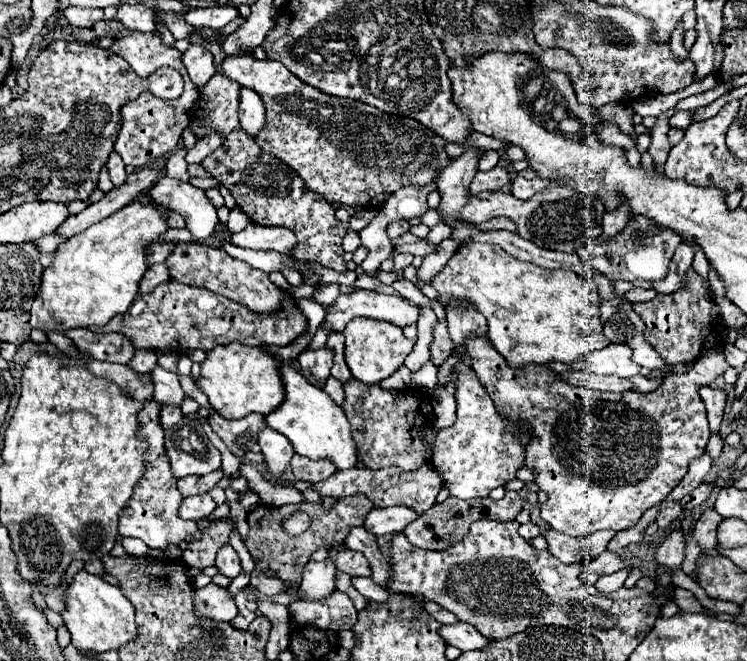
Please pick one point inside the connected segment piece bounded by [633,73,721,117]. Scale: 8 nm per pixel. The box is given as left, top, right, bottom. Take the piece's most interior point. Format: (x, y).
(648, 106)

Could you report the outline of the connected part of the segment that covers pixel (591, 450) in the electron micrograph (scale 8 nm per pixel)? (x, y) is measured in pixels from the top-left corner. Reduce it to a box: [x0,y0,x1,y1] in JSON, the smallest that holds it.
[463,335,729,537]

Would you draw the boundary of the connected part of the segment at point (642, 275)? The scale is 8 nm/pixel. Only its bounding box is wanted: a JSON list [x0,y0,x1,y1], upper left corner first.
[577,217,681,281]

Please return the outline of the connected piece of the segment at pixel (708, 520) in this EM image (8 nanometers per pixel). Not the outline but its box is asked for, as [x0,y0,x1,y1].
[691,507,723,551]

